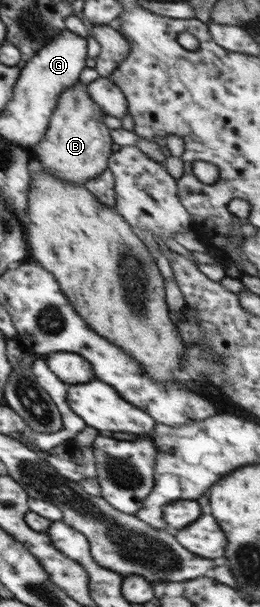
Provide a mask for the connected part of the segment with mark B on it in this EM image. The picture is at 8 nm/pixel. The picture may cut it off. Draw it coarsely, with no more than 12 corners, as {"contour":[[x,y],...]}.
{"contour":[[77,81],[63,90],[33,149],[45,171],[85,183],[114,142]]}

